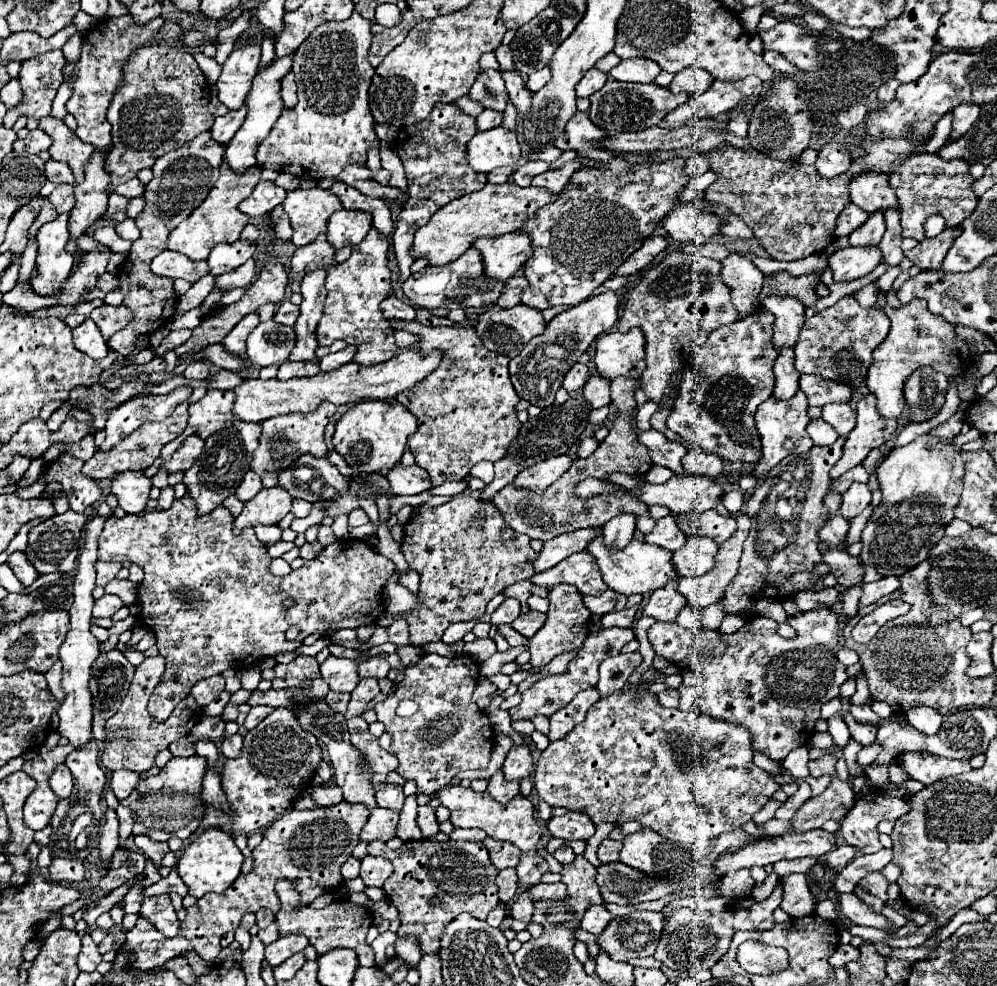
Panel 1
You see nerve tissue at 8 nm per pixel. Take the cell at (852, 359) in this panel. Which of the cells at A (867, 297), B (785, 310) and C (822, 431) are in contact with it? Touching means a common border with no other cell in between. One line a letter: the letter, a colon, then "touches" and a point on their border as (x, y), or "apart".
A: touches (860, 304)
B: touches (799, 333)
C: apart

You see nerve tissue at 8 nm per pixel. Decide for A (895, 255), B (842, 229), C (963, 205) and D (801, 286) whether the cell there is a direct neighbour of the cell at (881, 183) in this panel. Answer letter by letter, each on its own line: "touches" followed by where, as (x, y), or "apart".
A: touches (889, 207)
B: touches (860, 207)
C: touches (892, 190)
D: apart

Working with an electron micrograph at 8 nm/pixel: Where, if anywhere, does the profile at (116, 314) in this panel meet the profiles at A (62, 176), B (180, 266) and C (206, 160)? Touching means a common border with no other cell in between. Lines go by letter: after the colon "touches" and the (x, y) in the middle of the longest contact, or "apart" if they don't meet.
A: apart
B: apart
C: touches (128, 323)

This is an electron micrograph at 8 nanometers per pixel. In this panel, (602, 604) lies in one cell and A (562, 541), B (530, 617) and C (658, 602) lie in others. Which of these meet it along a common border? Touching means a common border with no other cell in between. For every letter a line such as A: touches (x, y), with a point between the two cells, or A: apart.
A: apart
B: apart
C: apart

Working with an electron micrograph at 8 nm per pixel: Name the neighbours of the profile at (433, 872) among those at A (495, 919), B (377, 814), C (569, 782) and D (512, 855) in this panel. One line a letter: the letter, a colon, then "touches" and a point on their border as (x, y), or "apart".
A: touches (490, 910)
B: touches (376, 839)
C: apart
D: touches (489, 856)

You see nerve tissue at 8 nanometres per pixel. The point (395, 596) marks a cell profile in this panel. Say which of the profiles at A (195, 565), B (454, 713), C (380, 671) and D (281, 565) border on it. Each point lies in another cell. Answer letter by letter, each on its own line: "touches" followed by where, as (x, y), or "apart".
A: touches (383, 590)
B: apart
C: apart
D: apart

